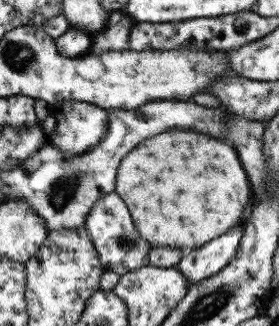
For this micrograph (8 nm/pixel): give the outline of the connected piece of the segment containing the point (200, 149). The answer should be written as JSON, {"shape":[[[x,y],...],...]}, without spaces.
{"shape":[[[171,130],[143,140],[119,163],[115,186],[114,192],[127,204],[140,236],[152,248],[167,247],[184,253],[203,247],[205,242],[237,226],[243,218],[249,196],[253,196],[237,152],[219,138],[191,130]]]}

